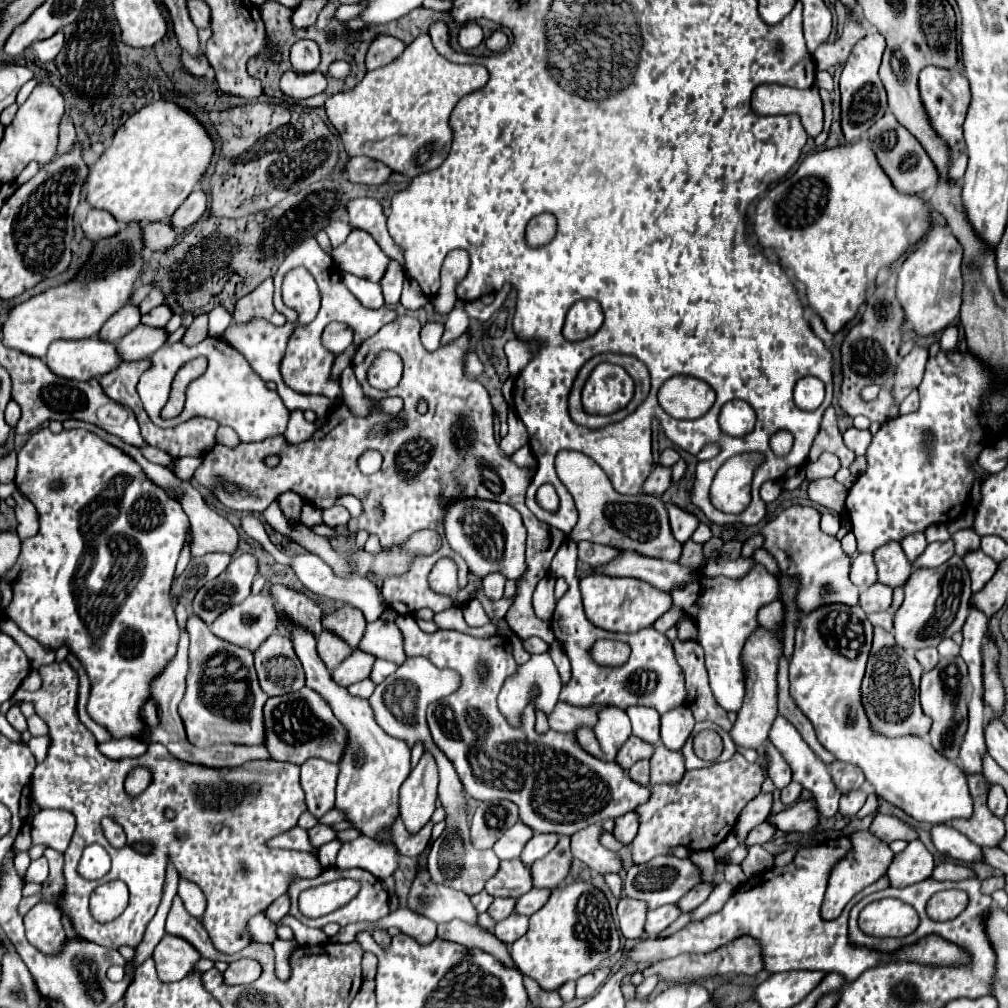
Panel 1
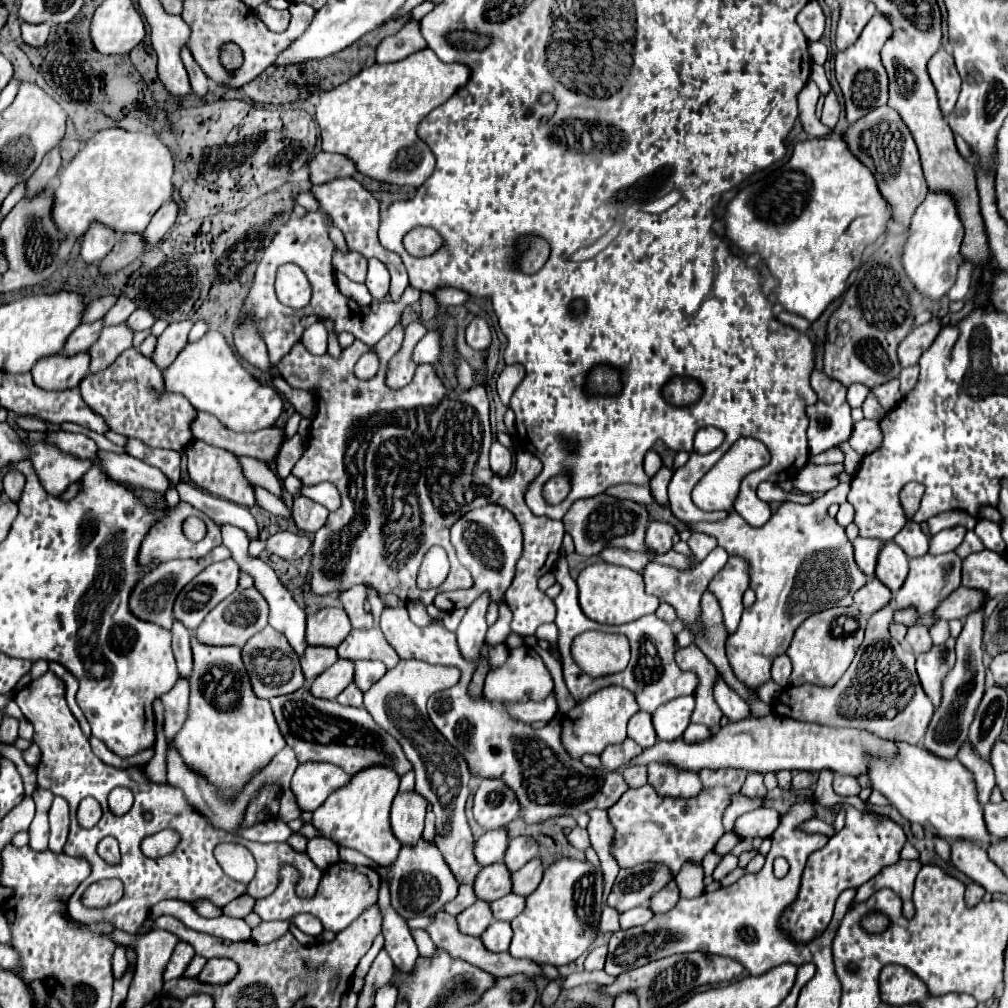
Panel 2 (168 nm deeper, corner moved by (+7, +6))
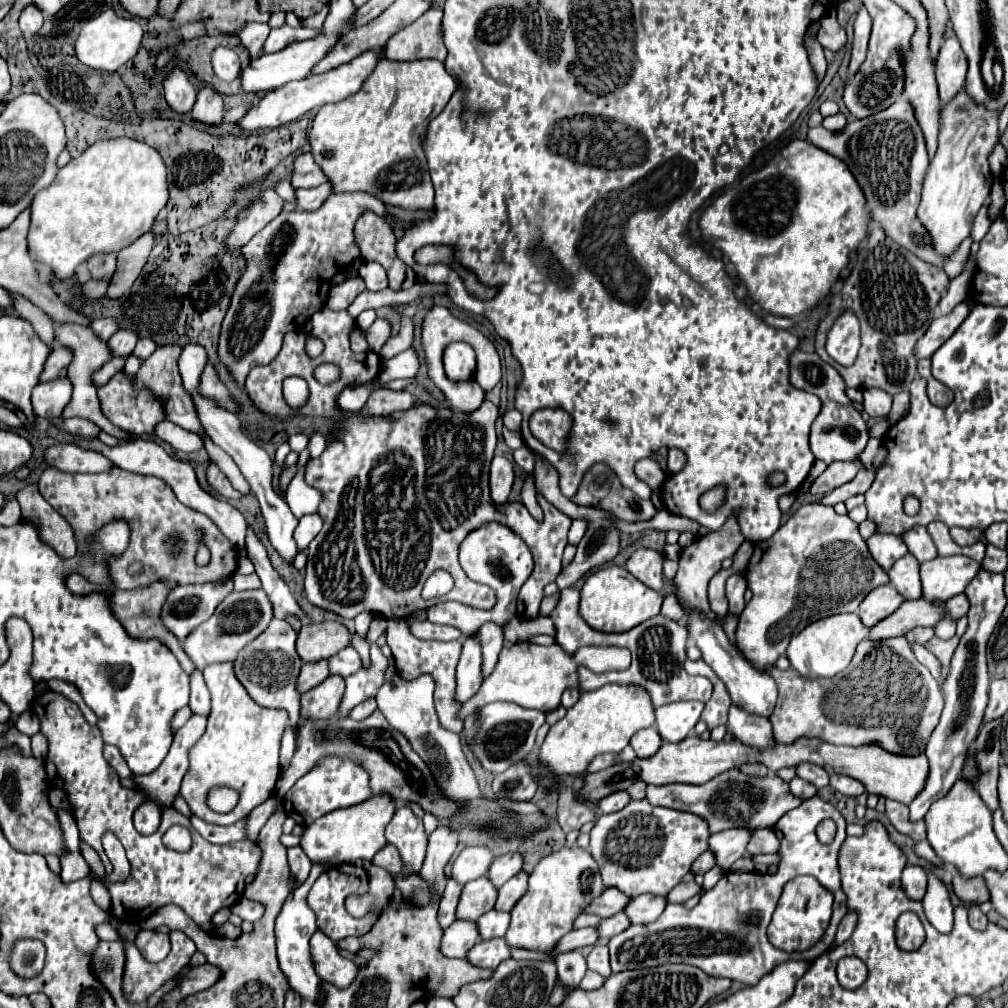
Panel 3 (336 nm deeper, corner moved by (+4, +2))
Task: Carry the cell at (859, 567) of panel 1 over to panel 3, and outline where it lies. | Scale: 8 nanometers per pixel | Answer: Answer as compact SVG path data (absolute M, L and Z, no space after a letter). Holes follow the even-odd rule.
M875 533L867 539L867 547L871 557L881 565L881 569L891 569L891 565L907 553L907 547L903 545L901 537L891 537L887 533Z

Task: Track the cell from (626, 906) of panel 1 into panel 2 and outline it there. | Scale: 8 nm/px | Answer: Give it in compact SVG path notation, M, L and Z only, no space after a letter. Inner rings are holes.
M604 907L602 915L600 915L600 933L614 933L618 931L618 911L612 907Z

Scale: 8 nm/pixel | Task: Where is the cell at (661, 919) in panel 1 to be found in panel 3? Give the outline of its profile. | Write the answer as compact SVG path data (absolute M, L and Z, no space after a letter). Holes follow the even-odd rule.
M617 913L615 917L601 919L601 923L597 925L597 929L601 933L601 939L611 939L613 935L623 933L629 925L631 925L631 921L627 921L627 915L625 913Z

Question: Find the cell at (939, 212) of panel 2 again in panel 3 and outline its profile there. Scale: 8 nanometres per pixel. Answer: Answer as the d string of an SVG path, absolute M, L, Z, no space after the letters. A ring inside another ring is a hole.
M961 91L951 105L941 105L939 149L925 175L917 217L931 237L933 251L941 255L945 263L971 235L973 219L989 197L991 171L987 155L999 141L997 117L999 113L987 113L983 107L977 107L965 91Z

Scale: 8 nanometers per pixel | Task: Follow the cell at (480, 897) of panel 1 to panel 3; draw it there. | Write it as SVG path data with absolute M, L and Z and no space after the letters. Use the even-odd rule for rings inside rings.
M453 879L447 881L447 887L439 903L439 925L443 925L443 929L447 929L457 919L457 905L461 899L461 891L463 891L463 885L459 881L453 881Z

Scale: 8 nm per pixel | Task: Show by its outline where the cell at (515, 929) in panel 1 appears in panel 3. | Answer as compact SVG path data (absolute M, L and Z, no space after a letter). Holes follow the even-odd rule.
M503 937L481 941L467 953L467 959L473 965L489 967L489 969L495 969L501 961L505 961L509 957L511 957L511 949Z

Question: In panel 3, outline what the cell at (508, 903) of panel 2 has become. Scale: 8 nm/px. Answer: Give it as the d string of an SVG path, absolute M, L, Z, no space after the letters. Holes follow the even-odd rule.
M491 909L483 917L477 919L479 935L481 939L493 939L493 937L503 937L507 933L507 925L511 923L511 913L507 911L497 911Z

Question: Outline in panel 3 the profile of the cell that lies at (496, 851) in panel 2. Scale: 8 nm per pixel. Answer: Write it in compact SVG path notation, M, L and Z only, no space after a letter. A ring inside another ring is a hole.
M479 845L479 847L467 847L461 851L461 855L455 859L453 863L453 879L457 879L459 883L469 883L473 879L479 879L483 877L489 867L491 867L491 861L495 859L493 851L485 845Z

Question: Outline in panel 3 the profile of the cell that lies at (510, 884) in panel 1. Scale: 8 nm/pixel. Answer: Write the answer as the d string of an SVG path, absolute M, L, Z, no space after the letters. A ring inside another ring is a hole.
M479 877L463 887L459 899L459 919L477 921L483 913L491 911L497 901L497 887L491 883L489 877Z

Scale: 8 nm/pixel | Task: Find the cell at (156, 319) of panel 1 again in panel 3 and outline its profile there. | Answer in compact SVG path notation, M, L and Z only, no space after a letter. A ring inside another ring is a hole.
M121 329L117 331L107 343L111 345L111 351L115 353L115 357L121 357L121 355L131 355L131 351L135 349L135 343L137 343L137 333L131 331L131 329Z

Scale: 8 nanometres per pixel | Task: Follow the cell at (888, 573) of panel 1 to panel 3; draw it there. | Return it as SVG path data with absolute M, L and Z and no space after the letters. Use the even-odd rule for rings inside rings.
M905 555L893 563L887 571L889 583L903 595L903 599L919 599L921 585L919 585L919 561L913 555Z

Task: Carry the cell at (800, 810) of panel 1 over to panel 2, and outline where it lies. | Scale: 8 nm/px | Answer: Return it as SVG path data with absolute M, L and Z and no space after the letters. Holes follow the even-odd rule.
M760 807L760 809L754 809L754 811L738 817L732 831L740 839L754 839L754 837L764 839L774 833L778 823L780 823L780 813L776 813L770 807Z

